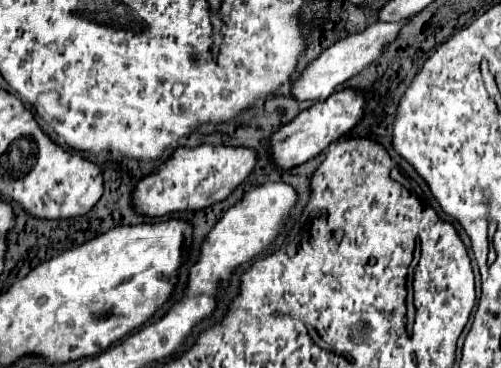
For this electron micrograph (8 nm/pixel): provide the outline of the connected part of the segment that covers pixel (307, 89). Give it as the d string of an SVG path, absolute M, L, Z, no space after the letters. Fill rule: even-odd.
M411 17L407 19L401 19L401 21L389 21L389 23L373 23L371 27L367 27L365 31L361 33L355 33L355 35L349 35L341 41L337 41L335 45L331 45L327 51L323 51L295 81L293 81L293 95L299 99L299 101L305 101L305 99L315 99L315 101L323 101L327 99L335 89L337 85L345 83L347 79L351 79L353 75L357 75L359 71L363 71L365 67L369 67L373 61L377 61L383 51L387 49L387 45L391 45L399 33L403 31L403 27L411 21Z

